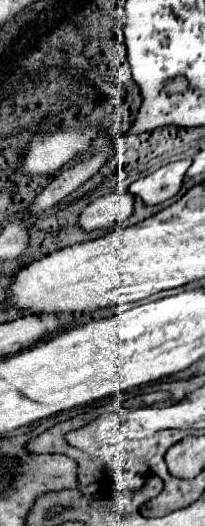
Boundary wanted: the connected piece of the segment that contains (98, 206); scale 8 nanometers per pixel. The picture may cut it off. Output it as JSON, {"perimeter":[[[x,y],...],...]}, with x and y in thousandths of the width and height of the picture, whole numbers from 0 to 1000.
{"perimeter":[[[541,367],[424,390],[385,413],[385,428],[415,439],[532,435],[629,416],[639,405],[649,405],[649,371],[639,367]]]}

